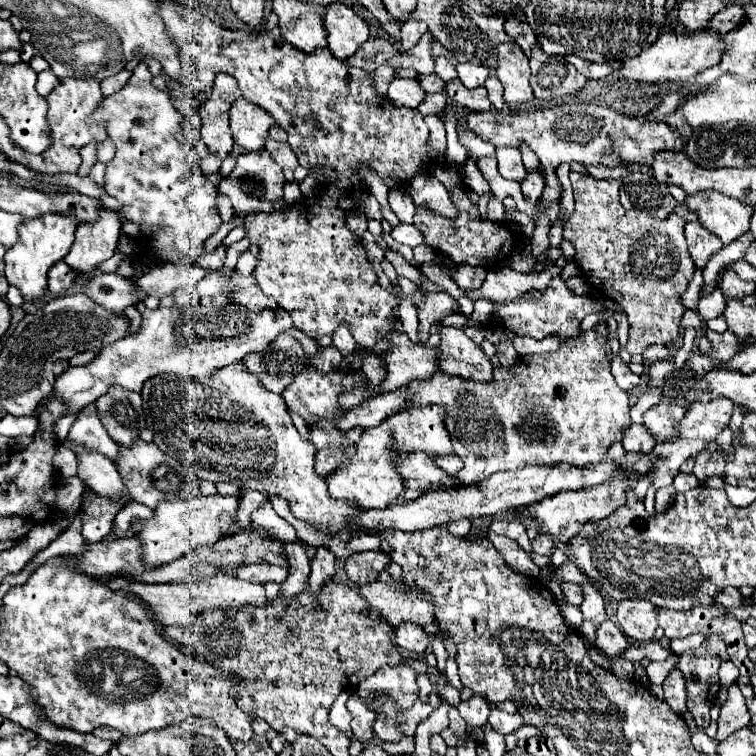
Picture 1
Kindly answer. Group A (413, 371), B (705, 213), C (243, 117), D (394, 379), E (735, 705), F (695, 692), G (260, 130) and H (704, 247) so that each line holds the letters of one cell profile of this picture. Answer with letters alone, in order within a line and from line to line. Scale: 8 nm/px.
A D
B
C G
E
F
H

